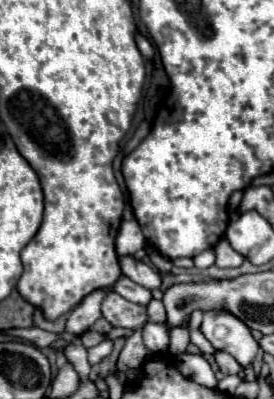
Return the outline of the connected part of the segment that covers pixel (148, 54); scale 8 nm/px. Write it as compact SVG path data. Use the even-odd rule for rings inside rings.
M136 31L135 36L136 44L141 54L147 59L153 59L154 50L152 50L152 45L147 38L144 38L140 32Z

